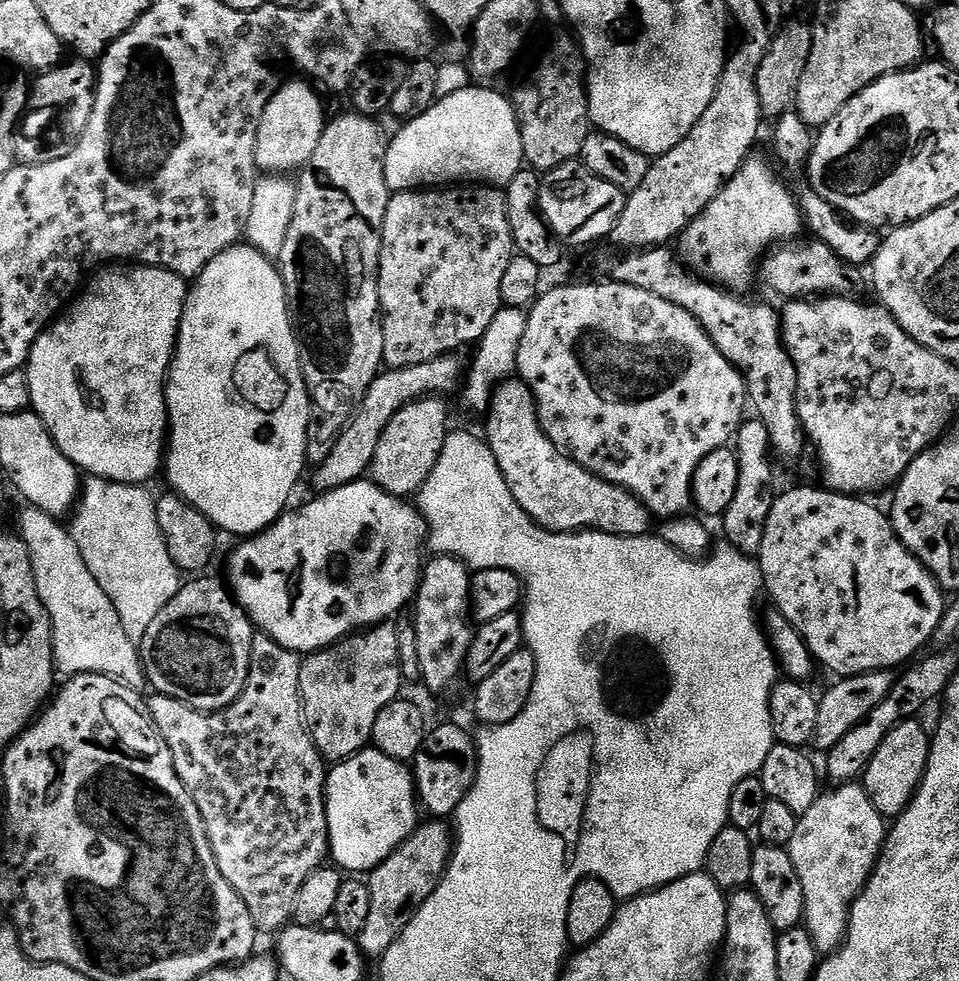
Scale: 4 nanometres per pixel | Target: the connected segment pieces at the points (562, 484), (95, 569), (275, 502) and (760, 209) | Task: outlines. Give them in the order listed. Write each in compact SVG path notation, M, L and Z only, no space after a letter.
M509 378L496 387L486 413L486 439L514 502L532 521L549 532L595 530L615 536L646 536L654 517L634 493L598 478L576 464L542 430L536 400L519 378Z
M85 479L70 523L74 542L78 542L78 550L82 550L82 562L86 562L90 574L94 574L94 582L106 590L106 598L114 602L114 610L118 610L118 618L122 618L126 634L137 642L144 639L154 618L166 610L170 598L174 598L182 587L182 573L174 566L170 550L166 550L166 542L158 526L156 500L148 490L134 484L115 484L112 480Z
M241 242L234 248L228 248L222 254L214 257L210 263L204 267L191 281L188 297L184 303L184 313L180 319L180 333L176 336L176 354L172 357L172 366L168 369L168 378L166 381L166 399L168 401L168 431L170 439L166 444L166 455L162 465L163 475L168 475L168 484L173 493L181 496L186 502L190 502L190 506L194 506L209 522L213 528L221 533L229 532L232 536L240 536L236 538L251 538L257 536L258 533L264 532L271 524L274 524L279 516L284 515L289 507L288 499L292 496L292 491L296 488L296 483L300 480L300 475L303 474L304 468L308 464L308 424L312 421L313 406L312 397L308 395L308 387L304 381L304 371L300 365L300 347L296 345L296 334L292 331L292 318L288 314L288 299L286 298L286 290L284 289L284 279L280 277L280 269L269 257L264 256L257 248L252 247L247 242Z
M749 158L724 183L724 189L712 199L710 206L680 233L678 256L687 271L699 279L744 294L758 280L758 269L769 249L795 241L800 228L802 232L800 205L794 192L792 196L766 161Z

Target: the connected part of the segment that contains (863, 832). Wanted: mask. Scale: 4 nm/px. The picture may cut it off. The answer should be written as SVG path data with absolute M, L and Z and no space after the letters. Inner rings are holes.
M859 783L841 784L831 789L833 792L825 791L814 802L814 806L810 806L810 810L806 810L796 821L796 829L794 830L794 838L790 838L787 842L788 853L794 862L794 870L798 870L798 878L802 882L802 894L804 895L804 919L803 927L808 929L810 938L814 938L814 946L821 954L831 954L844 943L844 937L848 935L848 923L850 922L850 914L852 913L852 904L860 897L860 891L868 885L868 879L872 877L872 871L876 869L876 862L880 858L880 853L884 850L884 841L886 839L886 818L874 806L874 802L870 802L868 791Z

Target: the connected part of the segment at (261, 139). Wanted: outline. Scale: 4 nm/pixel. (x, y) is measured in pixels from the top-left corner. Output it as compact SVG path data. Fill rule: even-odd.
M292 78L279 85L276 93L268 99L266 110L262 110L262 118L258 122L254 142L256 167L261 173L296 174L310 162L314 150L318 150L318 138L322 138L326 123L324 104L319 94L311 83Z

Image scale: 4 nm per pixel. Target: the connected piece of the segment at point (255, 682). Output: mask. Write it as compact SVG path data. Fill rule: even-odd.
M263 634L253 635L252 653L250 654L250 670L244 683L242 694L230 706L226 706L221 712L197 712L195 708L189 708L186 702L178 698L152 694L147 697L148 712L152 715L154 726L162 734L166 746L170 746L170 754L174 758L174 770L178 770L178 778L186 786L186 790L194 798L198 810L204 819L206 834L210 838L210 846L214 850L214 858L218 862L218 870L222 870L222 878L234 886L234 890L246 902L250 910L250 918L254 918L254 926L257 933L279 933L289 927L294 914L294 898L298 898L298 890L306 883L306 878L314 874L329 859L328 846L328 811L324 805L324 786L328 782L329 769L326 761L316 748L312 740L312 734L308 725L304 723L304 714L300 702L300 666L302 656L299 652L291 652L283 648L274 638Z

